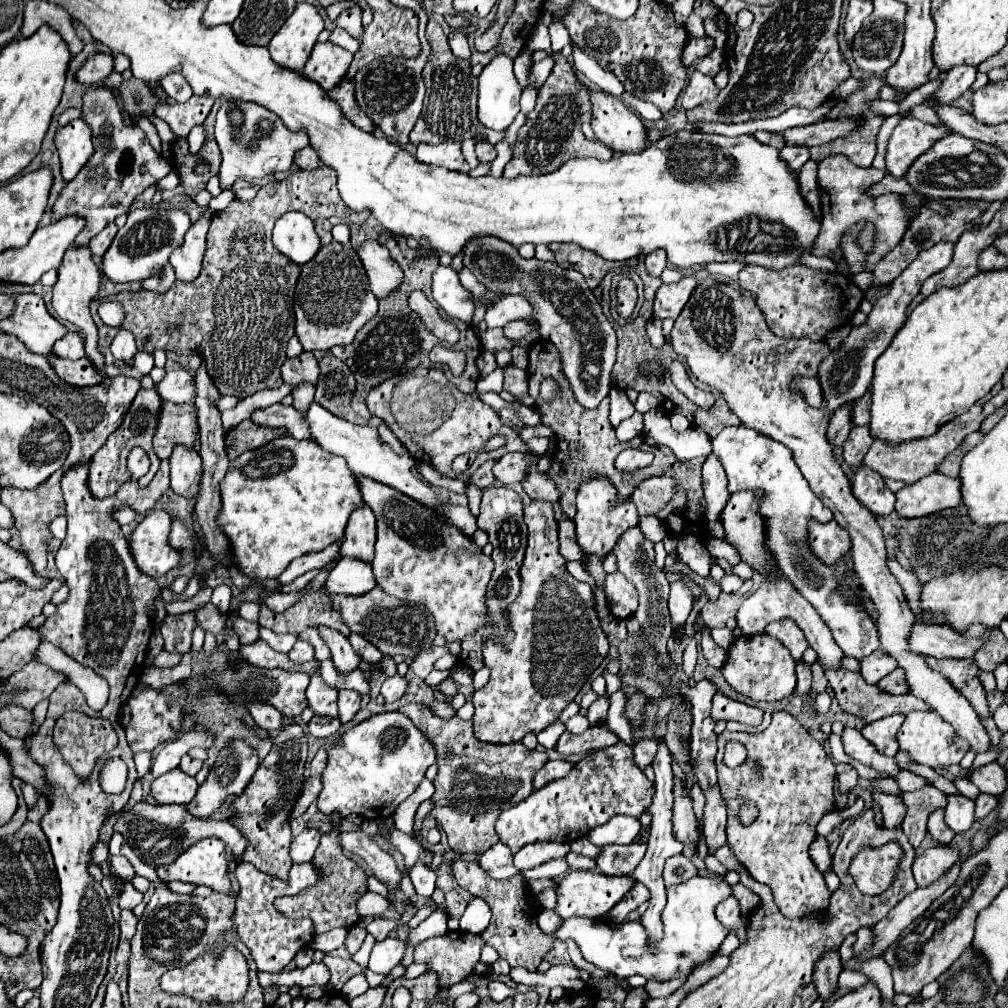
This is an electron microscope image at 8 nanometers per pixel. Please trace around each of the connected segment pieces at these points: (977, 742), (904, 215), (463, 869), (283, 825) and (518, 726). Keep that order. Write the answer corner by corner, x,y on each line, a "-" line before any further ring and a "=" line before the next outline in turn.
704,277
698,281
698,287
694,289
690,301
686,303
686,307
682,309
682,313
678,315
672,335
670,335
670,343
674,347
674,351
678,355
686,357
686,363
690,367
690,371
704,383
708,383
710,387
718,389
722,393
722,397
726,399
728,407
740,417
740,421
746,427
752,427
760,433
764,433
766,437
784,443
786,447
792,449
796,465
800,467
800,471
804,473
806,481
810,483
810,489
822,499
822,503
834,513
834,519
850,533
852,539
852,555
854,555
854,569
860,577
860,585
862,589
868,593
868,597
872,599
876,611
878,611
878,633
880,633
880,643
882,649
892,655
898,665
906,671
906,681
910,685
912,695
916,695
918,699
926,701
928,707
932,707
936,713
940,713
940,717
944,721
948,721
956,733
966,739
972,747
972,751
976,753
986,753
990,751
992,739
988,735
988,731
984,729
982,721
978,719
978,713
972,709
972,705
960,695
956,693
956,689
938,673
934,673
926,663
922,655
916,655
912,651
908,651
908,635
910,635
910,627
914,623
914,613
910,611
906,597
896,581
896,577
890,573
888,569
888,553
886,553
886,545
884,545
884,537
882,531
876,523
876,517
872,517
872,513
868,513
868,509
864,509
864,505
860,505
860,501
856,501
856,497
852,497
852,485
850,485
850,477
846,475
842,463
838,461
836,453
832,453
832,445
828,445
826,439
826,427
828,427
828,413
826,409
812,409
806,399
792,391
790,385
796,377
816,377
820,361
824,361
824,357
828,357
828,353
832,353
832,349
828,347
828,343
824,341
808,341
806,337
802,339
780,339
776,337
764,319
764,313
756,307
756,301
750,295
742,295
740,291
736,291
734,287
726,285
726,283
718,283
710,277
=
840,155
826,157
818,165
822,229
814,243
814,255
830,257
832,253
842,251
840,237
844,237
844,233
860,221
866,221
874,227
874,247
864,259
864,267
868,271
872,269
872,265
876,265
876,261
880,261
880,257
884,257
884,253
888,253
888,249
892,249
892,245
900,243
900,237
904,237
904,229
908,229
908,209
900,205
902,195
900,193
886,193
878,197
868,195
868,189
880,183
882,179
884,179
884,171
874,169
874,167
866,167
866,169
856,167
852,165
852,161
848,161
848,157
840,157
=
465,860
455,861
452,871
460,887
470,891
472,895
484,897
492,909
490,925
484,933
480,933
480,937
486,941
486,945
494,947
502,959
508,959
510,967
524,967
528,971
536,971
540,961
554,949
556,937
546,935
538,927
536,917
540,913
540,907
532,903
530,891
524,883
524,875
516,873
514,877
510,877
506,881
496,881
478,863
=
300,725
284,727
276,737
270,753
260,763
252,781
244,787
240,795
230,803
232,817
228,819
236,829
240,829
242,837
248,837
248,853
240,857
240,861
250,861
256,869
280,877
288,881
288,869
292,867
292,859
288,855
292,843
292,805
296,797
300,797
300,789
304,785
304,765
306,765
306,733
=
532,501
524,507
524,521
528,525
528,549
520,567
522,587
518,599
508,607
508,621
516,637
514,643
504,649
504,655
498,655
498,643
484,643
484,665
492,669
492,675
490,681
478,689
472,699
476,707
472,717
474,735
488,743
514,743
520,741
528,731
538,733
548,727
554,719
560,717
566,705
574,701
582,685
590,679
592,671
602,665
610,647
594,609
592,587
588,583
576,581
566,571
566,559
558,549
558,521
554,519
552,503

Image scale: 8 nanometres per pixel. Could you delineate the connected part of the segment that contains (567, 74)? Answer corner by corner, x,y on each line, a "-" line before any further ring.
552,55
556,65
546,79
544,87
540,89
536,107
532,113
526,115
526,123
518,131
518,141
512,151
512,159
504,167
504,177
518,177
518,175
542,175
552,173
564,161
572,157
594,157
594,159
610,159
612,153
606,145
596,141
588,141
580,129
582,123
592,119
592,103
590,103
590,89
578,81
572,65
566,61
564,55

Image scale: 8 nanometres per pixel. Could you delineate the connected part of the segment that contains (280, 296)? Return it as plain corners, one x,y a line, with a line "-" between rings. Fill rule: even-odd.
320,165
316,175
308,171
298,171
284,181
272,181
264,185
254,201
242,203
232,201
224,211
212,215
210,231
208,231
208,249
204,257
204,267
192,283
176,281
168,293
154,291
124,291
114,295
114,301
124,307
124,327
128,329
138,345
138,351
154,353
156,349
174,351
178,355
186,355
190,351
200,353
208,363
208,375
222,395
252,395
262,389
274,389
282,383
280,365
286,359
286,343
294,335
294,287
300,275
300,265
292,263
288,257
280,255
270,239
270,223
274,223
280,215
288,211
299,211
312,221
340,217
342,221
350,221
352,209
348,209
336,189
336,173
-
168,325
176,325
170,333

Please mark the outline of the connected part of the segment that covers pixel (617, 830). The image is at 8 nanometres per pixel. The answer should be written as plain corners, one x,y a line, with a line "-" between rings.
616,815
612,817
608,823
592,829
592,833
586,835
586,839
594,845
598,845
600,849
604,845
630,845
636,835
640,833
640,821
634,819
634,817
628,817
628,815

